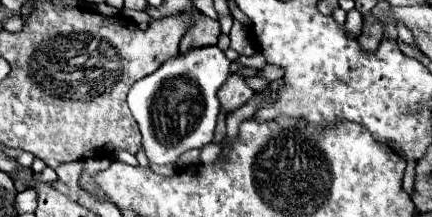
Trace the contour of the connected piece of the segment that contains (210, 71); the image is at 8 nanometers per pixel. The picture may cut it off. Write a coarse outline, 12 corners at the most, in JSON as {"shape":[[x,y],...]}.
{"shape":[[217,46],[167,60],[127,104],[153,164],[213,142]]}

